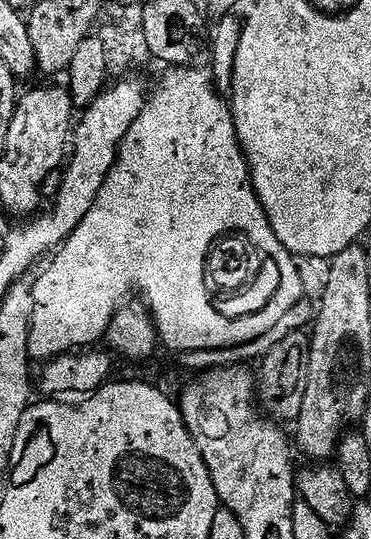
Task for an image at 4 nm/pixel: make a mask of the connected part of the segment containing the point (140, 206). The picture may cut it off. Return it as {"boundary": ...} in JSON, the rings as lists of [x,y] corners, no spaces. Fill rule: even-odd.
{"boundary":[[[173,66],[168,69],[169,72],[157,84],[157,89],[152,89],[151,95],[145,101],[145,109],[139,114],[139,118],[135,118],[135,122],[131,126],[131,130],[127,130],[127,134],[123,138],[120,148],[117,150],[117,160],[113,163],[113,169],[107,174],[107,178],[103,182],[91,208],[80,222],[76,230],[64,241],[60,248],[52,255],[53,260],[48,264],[47,268],[40,274],[39,278],[34,279],[33,285],[33,312],[32,326],[29,328],[28,348],[30,357],[40,362],[47,362],[56,356],[66,355],[67,353],[90,347],[91,344],[101,339],[108,333],[110,322],[119,309],[126,307],[130,301],[130,294],[139,294],[139,297],[146,306],[153,322],[157,328],[158,337],[165,345],[181,353],[189,349],[220,349],[221,347],[237,346],[251,342],[253,339],[259,338],[260,335],[267,334],[271,326],[278,325],[283,314],[290,310],[303,299],[301,292],[301,272],[297,269],[298,261],[289,255],[289,252],[279,242],[279,238],[275,238],[275,234],[269,225],[269,219],[265,217],[263,206],[259,202],[257,192],[253,188],[253,179],[249,177],[249,164],[245,160],[245,156],[241,153],[241,143],[237,141],[237,131],[235,130],[235,122],[230,105],[218,95],[213,88],[213,78],[208,71],[205,72],[198,66]],[[226,234],[236,234],[249,240],[248,249],[251,252],[255,250],[267,250],[267,252],[275,252],[277,262],[283,266],[283,282],[281,282],[281,290],[277,292],[277,296],[271,300],[269,308],[265,314],[243,314],[237,320],[226,318],[225,315],[216,312],[213,304],[214,301],[209,294],[206,286],[206,266],[210,247],[217,243],[220,238]]]}

